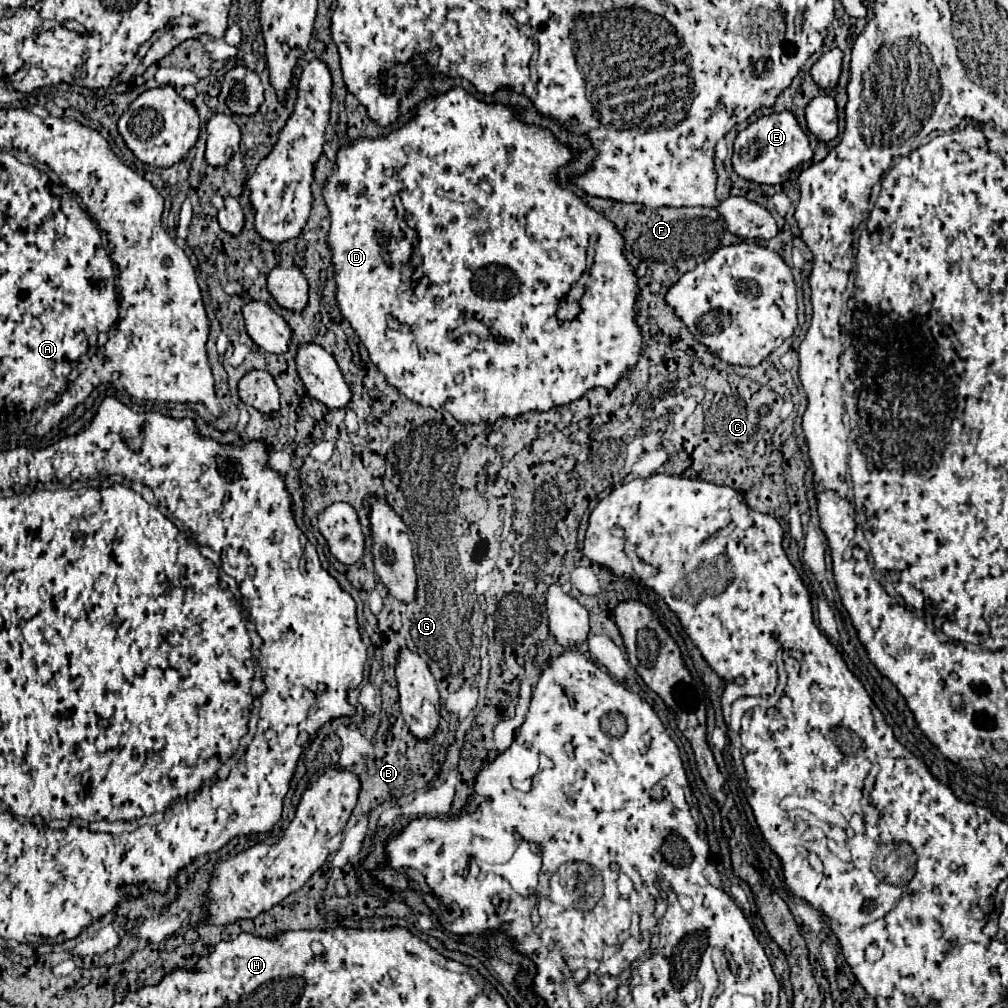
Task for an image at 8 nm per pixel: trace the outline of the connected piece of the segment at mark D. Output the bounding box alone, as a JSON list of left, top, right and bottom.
[322,86,646,426]

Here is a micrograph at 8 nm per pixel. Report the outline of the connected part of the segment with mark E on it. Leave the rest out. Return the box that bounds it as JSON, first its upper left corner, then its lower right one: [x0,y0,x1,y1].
[732,110,812,184]

